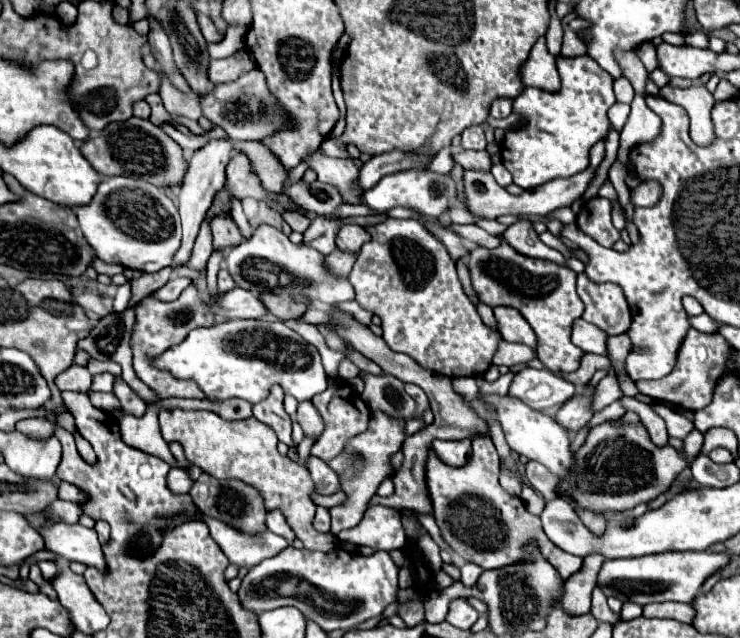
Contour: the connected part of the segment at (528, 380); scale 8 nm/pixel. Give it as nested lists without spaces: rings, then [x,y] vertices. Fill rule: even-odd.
[[[523,368],[515,374],[509,396],[519,398],[533,410],[547,410],[551,406],[561,406],[565,400],[569,400],[577,388],[555,376],[551,370],[535,370],[535,368]]]

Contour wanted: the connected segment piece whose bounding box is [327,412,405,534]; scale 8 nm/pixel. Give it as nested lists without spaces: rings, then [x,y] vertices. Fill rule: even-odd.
[[[373,412],[373,414],[371,414],[371,422],[369,422],[369,430],[363,432],[363,434],[357,434],[357,436],[349,442],[349,448],[343,450],[343,454],[339,454],[339,456],[333,458],[331,462],[327,462],[327,464],[339,474],[341,488],[347,492],[347,502],[345,502],[345,504],[329,509],[331,534],[339,534],[339,532],[345,530],[345,528],[353,528],[353,526],[361,520],[361,514],[367,510],[367,502],[369,502],[369,498],[377,492],[381,480],[387,478],[387,476],[391,476],[389,458],[391,458],[391,454],[395,454],[395,452],[401,448],[403,440],[405,440],[403,420],[393,420],[393,418],[389,418],[387,414]],[[359,452],[361,452],[363,458],[365,458],[365,466],[363,466],[361,472],[355,472],[353,466],[351,466],[351,460],[353,460],[353,454],[359,454]]]

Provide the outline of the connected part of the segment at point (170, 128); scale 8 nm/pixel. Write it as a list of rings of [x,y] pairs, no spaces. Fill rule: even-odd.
[[[165,122],[165,124],[161,124],[161,128],[169,134],[173,140],[175,140],[182,148],[183,150],[183,156],[184,159],[189,162],[191,159],[191,156],[193,155],[194,151],[198,150],[199,148],[202,148],[207,144],[209,141],[209,138],[207,135],[201,135],[201,136],[187,136],[179,132],[173,124],[169,124],[169,122]],[[204,139],[204,144],[202,140]]]

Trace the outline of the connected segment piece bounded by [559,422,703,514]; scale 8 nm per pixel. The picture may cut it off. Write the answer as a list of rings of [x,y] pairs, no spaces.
[[[605,422],[591,428],[585,444],[577,450],[577,474],[573,482],[559,482],[559,486],[573,494],[581,506],[597,514],[603,510],[627,510],[667,492],[687,462],[699,454],[701,444],[703,434],[695,428],[685,438],[685,456],[681,456],[673,446],[655,446],[643,424],[617,428]]]

